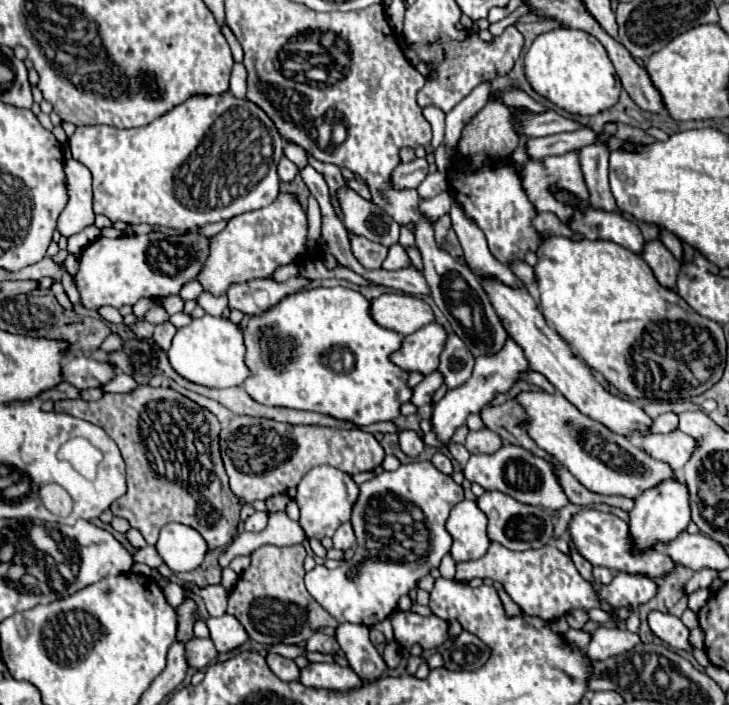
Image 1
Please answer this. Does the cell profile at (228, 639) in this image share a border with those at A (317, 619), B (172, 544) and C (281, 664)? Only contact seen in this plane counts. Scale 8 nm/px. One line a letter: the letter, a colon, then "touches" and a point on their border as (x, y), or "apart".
A: touches (239, 622)
B: apart
C: apart

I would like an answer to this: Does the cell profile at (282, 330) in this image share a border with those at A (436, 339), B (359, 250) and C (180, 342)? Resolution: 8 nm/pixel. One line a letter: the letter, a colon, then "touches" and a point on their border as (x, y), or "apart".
A: touches (393, 362)
B: apart
C: touches (244, 357)

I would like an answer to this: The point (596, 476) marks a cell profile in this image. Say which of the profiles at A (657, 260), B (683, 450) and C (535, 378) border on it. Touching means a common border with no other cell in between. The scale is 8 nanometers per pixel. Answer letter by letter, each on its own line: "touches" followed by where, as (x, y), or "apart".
A: apart
B: touches (656, 459)
C: touches (548, 392)

